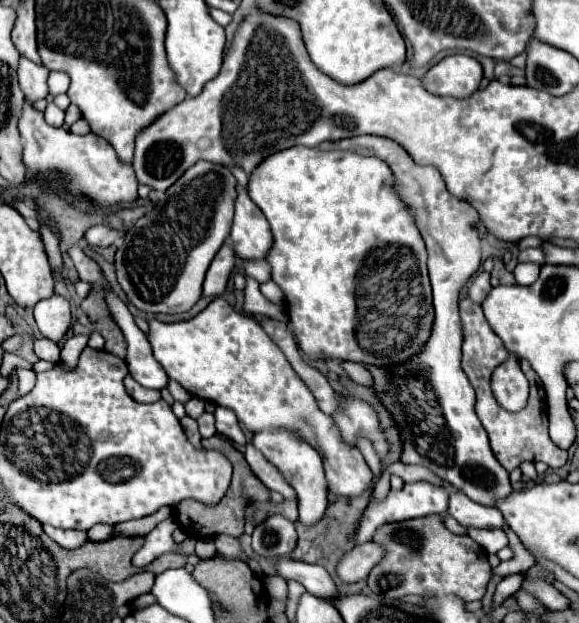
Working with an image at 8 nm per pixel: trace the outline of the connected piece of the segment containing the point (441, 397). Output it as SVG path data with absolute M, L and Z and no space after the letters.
M358 135L358 137L350 137L350 139L340 139L340 141L326 141L320 145L320 149L324 149L324 151L332 151L332 149L350 151L352 149L360 155L372 153L372 155L380 157L382 161L386 161L396 175L398 191L400 191L402 199L406 199L406 203L410 205L410 209L416 217L416 225L418 225L418 229L426 241L426 247L428 247L428 271L430 271L430 281L432 281L432 291L434 291L434 311L436 311L434 327L432 327L428 341L412 359L408 359L404 363L386 365L386 367L366 365L366 369L372 373L374 391L376 391L380 403L388 409L388 413L392 415L392 419L398 427L398 433L402 439L400 461L406 465L422 465L422 467L430 469L442 481L446 481L452 487L456 487L458 491L466 493L472 501L478 501L478 503L490 507L490 501L494 497L506 497L506 493L510 493L512 487L510 487L508 473L498 465L498 461L494 461L494 455L492 455L492 449L488 443L488 435L486 435L480 419L474 413L474 403L476 403L474 389L472 389L466 373L460 367L462 321L458 315L460 291L466 285L466 281L478 271L480 261L482 261L480 233L476 229L480 223L480 215L468 201L454 197L446 189L446 183L442 181L442 175L438 169L434 169L432 165L414 163L410 153L406 153L406 149L400 143L396 143L388 137Z

